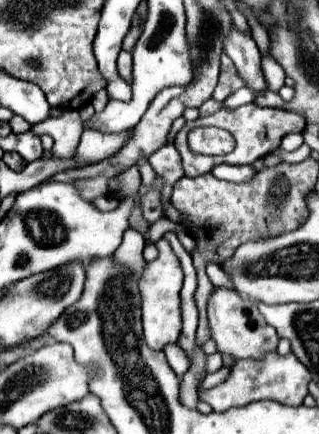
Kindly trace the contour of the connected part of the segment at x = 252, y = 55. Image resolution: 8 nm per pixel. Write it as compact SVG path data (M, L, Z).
M230 27L230 31L224 33L224 53L234 61L240 77L246 79L246 87L254 87L256 93L266 91L266 81L260 69L262 57L250 31Z

